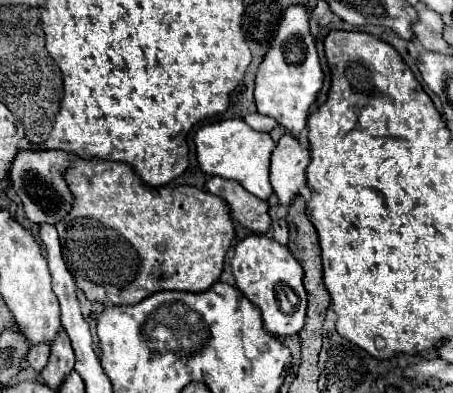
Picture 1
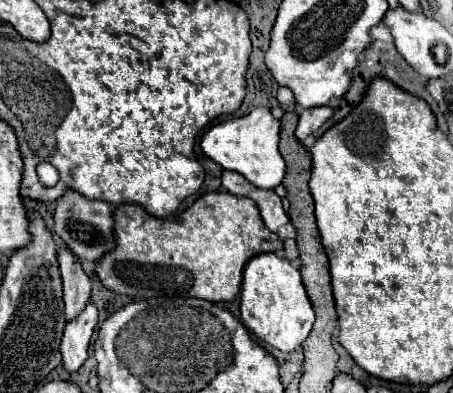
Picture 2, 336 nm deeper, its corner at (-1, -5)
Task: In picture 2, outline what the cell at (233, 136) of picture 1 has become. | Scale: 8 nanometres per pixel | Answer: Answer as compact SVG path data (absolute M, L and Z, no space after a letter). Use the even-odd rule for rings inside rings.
M262 105L252 109L244 117L234 117L214 125L202 137L202 149L218 165L242 173L256 187L274 189L276 185L282 183L282 177L286 173L286 163L278 151L278 141L280 141L280 121L274 119L270 109Z

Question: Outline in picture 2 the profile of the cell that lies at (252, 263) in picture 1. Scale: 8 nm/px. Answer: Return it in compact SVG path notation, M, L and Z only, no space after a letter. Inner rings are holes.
M262 253L248 261L240 291L240 311L246 329L256 333L264 343L286 353L296 351L304 343L314 323L314 309L306 295L300 271L276 253Z

